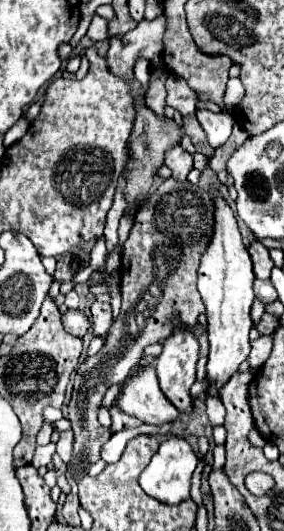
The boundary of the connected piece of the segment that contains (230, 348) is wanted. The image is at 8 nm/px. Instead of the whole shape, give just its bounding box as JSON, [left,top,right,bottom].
[198,187,254,395]

